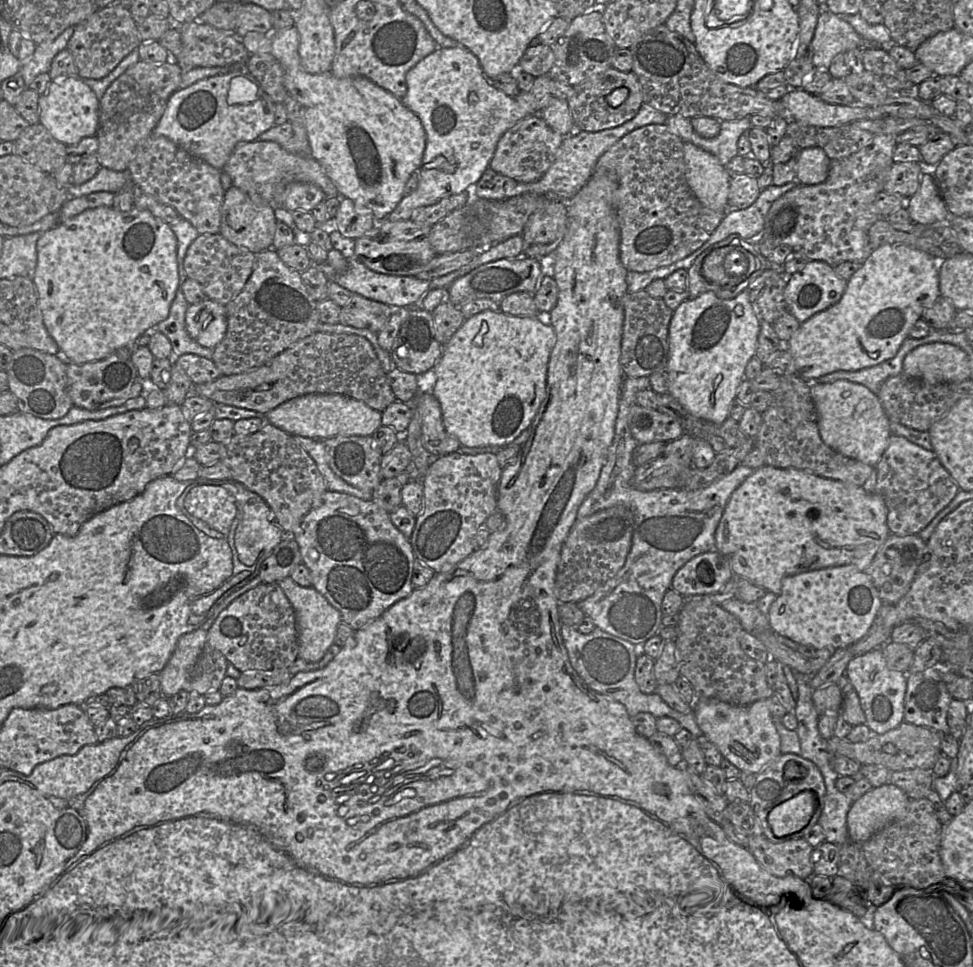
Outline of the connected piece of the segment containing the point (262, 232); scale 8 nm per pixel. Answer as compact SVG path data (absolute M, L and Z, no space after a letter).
M233 185L225 191L219 233L231 243L254 254L268 250L272 248L276 224L277 219L271 206L254 203L248 194Z

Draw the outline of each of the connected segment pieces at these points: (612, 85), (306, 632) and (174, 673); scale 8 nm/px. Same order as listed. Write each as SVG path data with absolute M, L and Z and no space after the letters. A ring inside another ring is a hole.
M614 67L590 77L585 82L574 87L573 95L568 99L568 105L578 129L596 132L614 128L631 120L638 113L643 104L643 93L637 75L633 72L622 72ZM626 87L629 95L618 107L612 107L607 103L606 97L616 88Z
M289 576L278 582L294 608L298 633L299 658L307 662L317 662L323 658L328 648L334 644L337 627L342 622L341 614L314 587L302 587Z
M197 628L182 635L165 667L159 672L162 697L188 689L192 670L207 643L207 631Z

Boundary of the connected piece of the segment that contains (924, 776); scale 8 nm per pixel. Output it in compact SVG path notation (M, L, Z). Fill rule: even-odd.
M906 769L890 772L886 783L899 787L909 799L921 799L932 789L933 777L932 769Z

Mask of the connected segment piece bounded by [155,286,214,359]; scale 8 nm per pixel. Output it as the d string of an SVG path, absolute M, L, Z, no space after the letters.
M179 286L171 304L168 317L155 326L155 329L164 334L172 346L172 357L177 358L183 354L195 354L212 359L214 349L206 348L194 341L186 330L185 314L189 303Z

